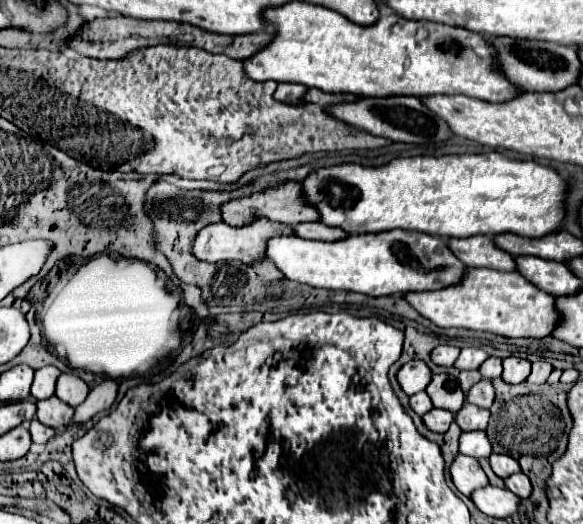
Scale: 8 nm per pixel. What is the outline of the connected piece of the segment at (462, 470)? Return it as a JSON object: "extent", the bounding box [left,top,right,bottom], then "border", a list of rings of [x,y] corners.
{"extent":[451,454,489,496],"border":[[[459,454],[451,464],[451,480],[453,480],[455,488],[465,496],[471,496],[477,488],[489,484],[479,462],[475,458],[463,456],[463,454]]]}

